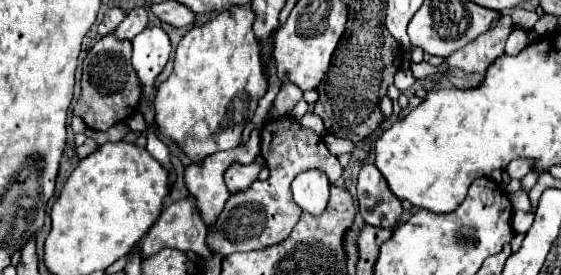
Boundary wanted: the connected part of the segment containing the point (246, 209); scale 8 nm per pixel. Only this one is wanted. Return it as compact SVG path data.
M285 115L277 119L269 119L261 127L261 148L265 165L269 167L269 179L255 181L249 189L231 193L217 221L207 231L207 247L221 257L227 257L237 251L253 251L263 249L273 243L281 243L289 237L295 223L299 221L299 207L291 199L289 185L301 171L316 168L323 171L333 184L341 175L343 167L339 159L325 147L315 131L299 125L297 119Z

